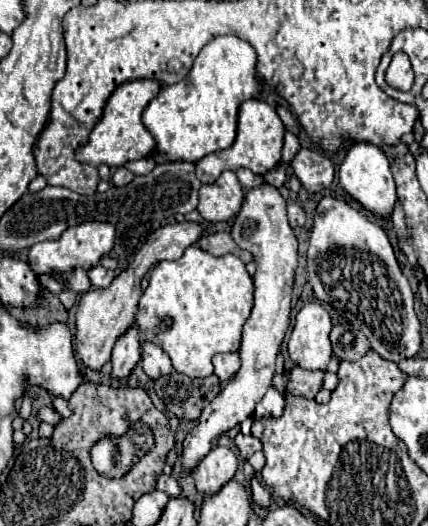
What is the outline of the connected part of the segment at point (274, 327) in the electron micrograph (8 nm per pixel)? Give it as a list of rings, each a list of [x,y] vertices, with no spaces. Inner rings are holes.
[[[263,182],[261,186],[251,188],[245,194],[245,202],[241,206],[241,212],[235,216],[231,236],[239,248],[249,250],[255,256],[255,306],[243,328],[239,372],[211,400],[211,404],[199,416],[197,426],[183,440],[181,466],[185,472],[191,472],[205,458],[205,454],[213,448],[223,432],[235,428],[253,414],[257,402],[271,386],[275,374],[275,358],[279,354],[279,346],[283,342],[291,316],[291,292],[297,268],[297,238],[287,220],[287,202],[275,186]]]

